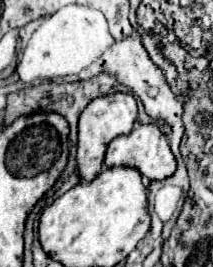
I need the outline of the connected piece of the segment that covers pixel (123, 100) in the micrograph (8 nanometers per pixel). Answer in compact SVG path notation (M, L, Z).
M111 93L109 97L97 97L89 103L89 109L79 117L79 143L77 143L77 173L81 179L91 181L103 169L103 157L107 145L125 133L131 133L137 121L137 103L133 95Z

